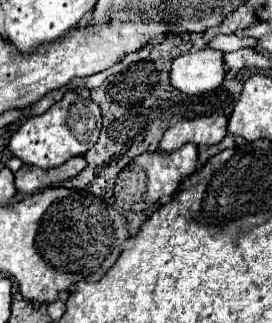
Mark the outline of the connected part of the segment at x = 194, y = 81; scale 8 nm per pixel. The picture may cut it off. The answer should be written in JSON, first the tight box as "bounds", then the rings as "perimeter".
{"bounds":[170,48,224,94],"perimeter":[[[206,48],[178,56],[170,68],[170,82],[184,94],[216,90],[224,80],[222,52]]]}

